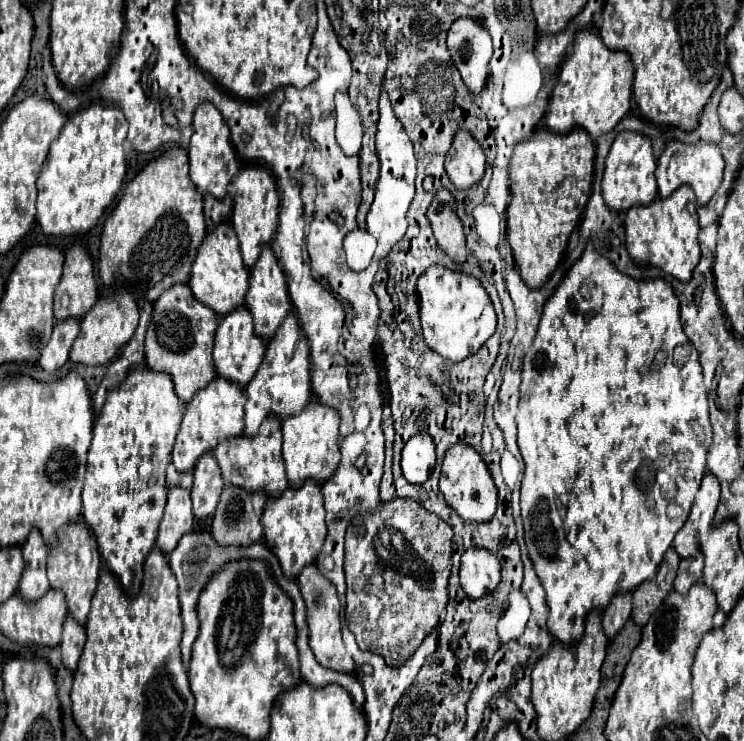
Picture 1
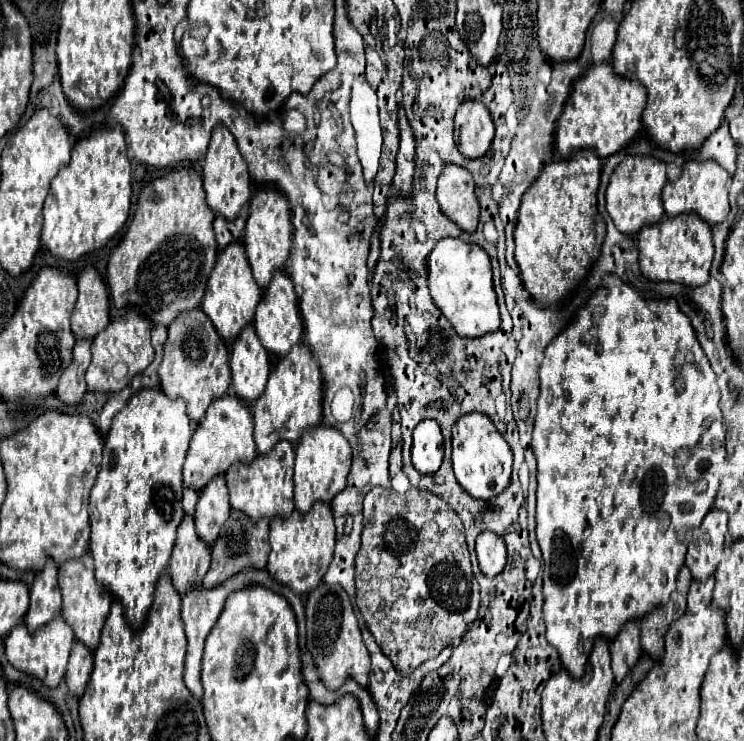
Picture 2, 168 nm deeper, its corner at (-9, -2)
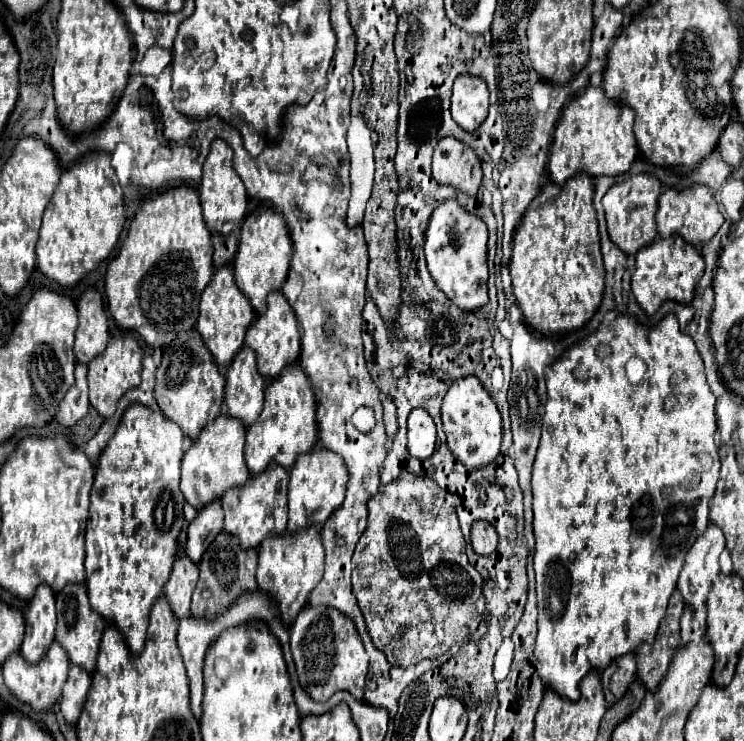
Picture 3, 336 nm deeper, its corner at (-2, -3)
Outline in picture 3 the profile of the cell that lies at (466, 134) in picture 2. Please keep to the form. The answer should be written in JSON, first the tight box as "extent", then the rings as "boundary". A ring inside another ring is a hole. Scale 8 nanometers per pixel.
{"extent":[452,75,488,133],"boundary":[[[460,75],[452,87],[452,119],[474,133],[488,117],[488,87],[480,77]]]}

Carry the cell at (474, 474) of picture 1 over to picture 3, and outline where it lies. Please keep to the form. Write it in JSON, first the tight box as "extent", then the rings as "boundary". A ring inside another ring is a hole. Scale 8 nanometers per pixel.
{"extent":[442,377,502,469],"boundary":[[[476,377],[458,379],[450,385],[442,403],[442,423],[448,439],[448,449],[456,461],[466,465],[466,469],[482,469],[496,463],[502,445],[502,417],[496,403]]]}

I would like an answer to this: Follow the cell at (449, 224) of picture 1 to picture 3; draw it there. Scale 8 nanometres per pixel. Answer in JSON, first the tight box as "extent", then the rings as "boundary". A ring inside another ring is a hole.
{"extent":[432,137,482,197],"boundary":[[[444,137],[434,149],[432,175],[440,185],[454,187],[468,197],[476,197],[482,181],[480,161],[470,147],[454,137]]]}

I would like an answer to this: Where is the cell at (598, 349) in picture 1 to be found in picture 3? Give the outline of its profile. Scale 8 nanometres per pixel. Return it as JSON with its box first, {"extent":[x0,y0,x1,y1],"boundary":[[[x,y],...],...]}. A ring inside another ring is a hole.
{"extent":[532,313,720,701],"boundary":[[[668,313],[658,325],[654,327],[646,327],[642,323],[638,323],[636,319],[632,317],[622,317],[620,323],[616,323],[616,317],[614,317],[614,323],[600,323],[598,329],[594,333],[590,333],[584,341],[578,341],[576,345],[572,345],[568,351],[564,351],[560,355],[558,361],[554,361],[554,365],[546,367],[546,389],[548,389],[548,399],[546,399],[546,407],[544,407],[544,417],[542,417],[542,437],[540,437],[540,447],[538,447],[538,453],[536,453],[536,461],[534,461],[534,471],[532,471],[532,509],[534,509],[534,535],[536,535],[536,553],[534,553],[534,571],[536,571],[536,593],[538,593],[538,637],[536,637],[536,657],[540,661],[540,677],[542,681],[548,685],[548,687],[554,687],[558,695],[570,699],[570,701],[576,701],[578,699],[578,683],[580,679],[594,667],[594,669],[604,669],[610,665],[612,659],[624,655],[624,653],[630,653],[630,651],[636,651],[638,645],[642,641],[654,641],[656,637],[656,631],[658,631],[658,625],[660,625],[660,619],[664,617],[666,613],[666,605],[668,605],[668,599],[672,595],[672,591],[676,589],[676,581],[678,581],[678,575],[684,567],[684,557],[686,553],[690,551],[690,547],[694,545],[696,537],[708,527],[710,519],[708,519],[708,503],[714,495],[714,489],[716,489],[716,481],[718,481],[718,471],[720,471],[720,457],[718,457],[718,445],[716,445],[716,397],[714,393],[710,391],[710,387],[706,385],[706,375],[704,375],[704,365],[702,365],[702,359],[698,357],[698,349],[694,345],[694,341],[684,335],[680,331],[680,325],[678,325],[678,319]],[[630,357],[640,357],[644,363],[646,363],[646,375],[640,383],[636,385],[628,385],[628,379],[626,379],[626,371],[624,371],[624,365]]]}

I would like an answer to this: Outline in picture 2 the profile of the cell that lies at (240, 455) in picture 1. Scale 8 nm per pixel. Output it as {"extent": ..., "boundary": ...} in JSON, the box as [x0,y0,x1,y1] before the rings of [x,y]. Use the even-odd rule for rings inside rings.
{"extent":[225,440,295,522],"boundary":[[[283,440],[269,454],[257,456],[253,464],[233,464],[225,474],[229,488],[231,508],[241,510],[251,518],[251,522],[259,522],[261,518],[287,518],[294,506],[293,466],[295,452],[293,446]]]}

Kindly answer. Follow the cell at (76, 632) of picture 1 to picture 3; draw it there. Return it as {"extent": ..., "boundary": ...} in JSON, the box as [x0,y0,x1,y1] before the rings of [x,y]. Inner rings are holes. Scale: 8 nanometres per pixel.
{"extent":[60,665,92,723],"boundary":[[[76,665],[70,667],[68,679],[66,679],[66,685],[62,691],[62,699],[60,699],[60,711],[68,723],[78,721],[80,709],[86,701],[88,689],[90,689],[90,683],[92,683],[92,677],[82,667],[76,667]]]}

